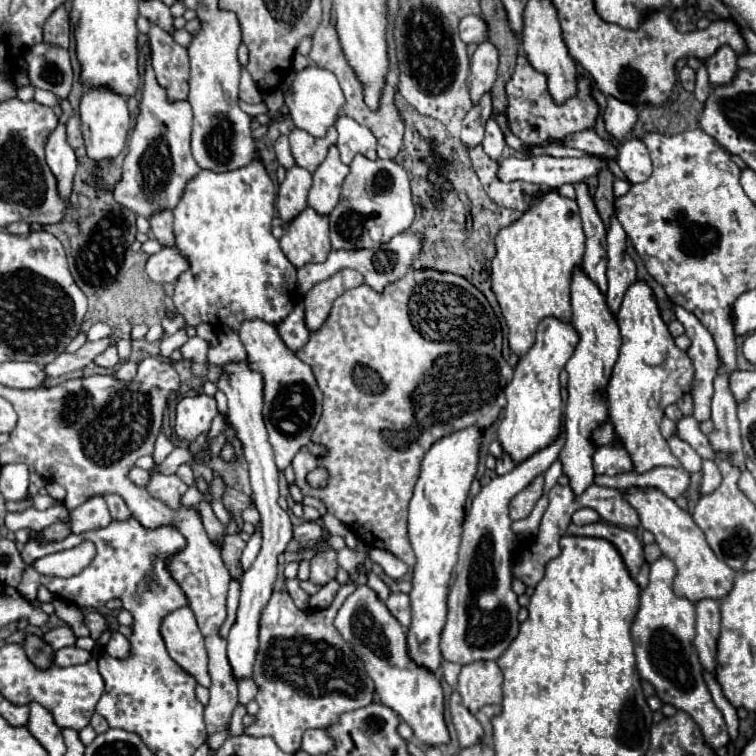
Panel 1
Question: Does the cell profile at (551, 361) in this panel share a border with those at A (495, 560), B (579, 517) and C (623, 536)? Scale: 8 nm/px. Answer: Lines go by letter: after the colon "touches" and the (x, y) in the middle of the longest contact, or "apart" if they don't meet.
A: touches (540, 450)
B: apart
C: apart

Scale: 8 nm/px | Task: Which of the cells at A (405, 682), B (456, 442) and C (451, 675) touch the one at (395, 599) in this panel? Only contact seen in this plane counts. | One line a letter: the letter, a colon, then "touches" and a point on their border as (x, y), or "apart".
A: touches (394, 616)
B: touches (410, 611)
C: apart

